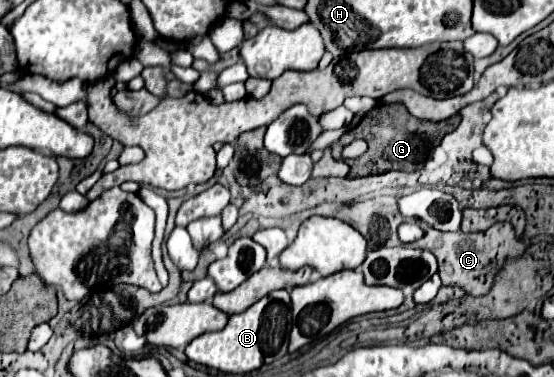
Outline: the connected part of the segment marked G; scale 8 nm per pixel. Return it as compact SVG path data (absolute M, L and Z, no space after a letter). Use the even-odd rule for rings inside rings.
M379 104L373 110L369 110L369 114L359 122L357 128L345 132L333 144L333 158L341 160L341 150L353 140L363 138L369 144L369 148L363 156L349 160L349 168L351 168L349 176L369 176L373 172L389 172L389 170L417 170L425 164L429 152L439 146L441 138L449 134L459 120L461 116L455 114L445 122L425 122L425 120L413 118L403 104Z

